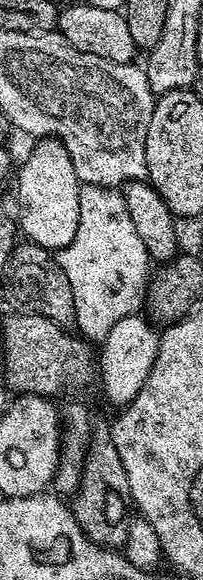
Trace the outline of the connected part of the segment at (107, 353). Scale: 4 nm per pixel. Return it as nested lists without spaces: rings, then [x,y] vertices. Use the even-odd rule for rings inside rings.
[[[144,314],[128,315],[113,326],[111,333],[107,333],[107,337],[100,344],[99,387],[101,383],[106,397],[114,403],[114,408],[126,407],[136,397],[139,389],[143,389],[143,381],[147,381],[155,365],[161,337],[158,328],[155,329],[152,325],[154,326]]]

